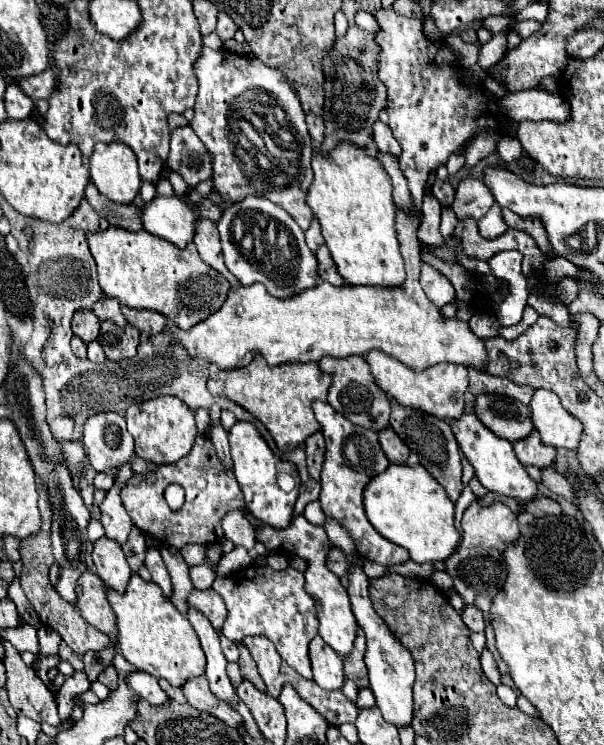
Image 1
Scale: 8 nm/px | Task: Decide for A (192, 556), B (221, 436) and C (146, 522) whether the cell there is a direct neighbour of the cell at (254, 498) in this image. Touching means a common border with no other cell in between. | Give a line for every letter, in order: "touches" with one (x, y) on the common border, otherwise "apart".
A: apart
B: touches (230, 450)
C: touches (240, 488)

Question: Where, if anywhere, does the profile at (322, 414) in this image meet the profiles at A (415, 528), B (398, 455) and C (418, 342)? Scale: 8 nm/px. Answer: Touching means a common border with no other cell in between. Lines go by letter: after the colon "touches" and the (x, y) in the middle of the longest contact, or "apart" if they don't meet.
A: touches (373, 524)
B: touches (382, 449)
C: apart

